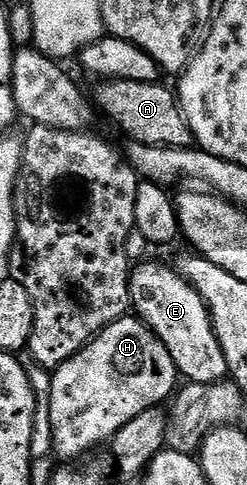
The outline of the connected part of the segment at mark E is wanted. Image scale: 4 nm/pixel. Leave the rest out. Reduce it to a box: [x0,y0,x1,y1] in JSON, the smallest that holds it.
[130,262,228,384]

